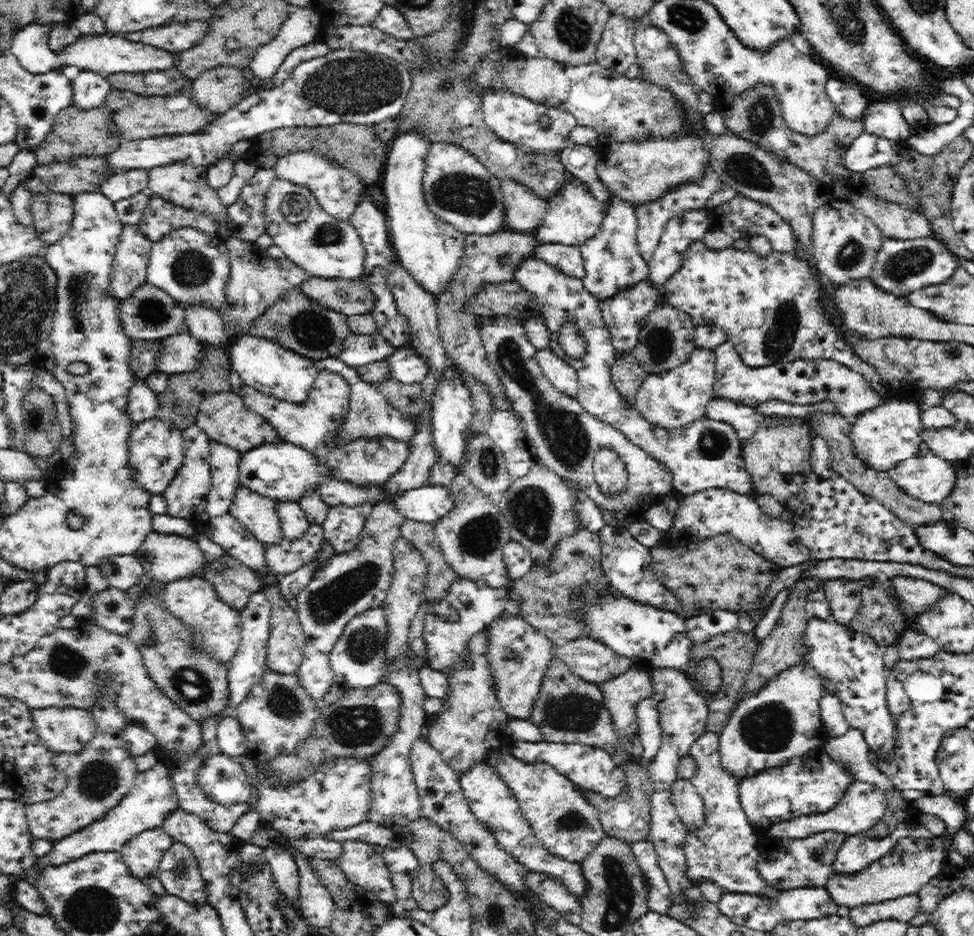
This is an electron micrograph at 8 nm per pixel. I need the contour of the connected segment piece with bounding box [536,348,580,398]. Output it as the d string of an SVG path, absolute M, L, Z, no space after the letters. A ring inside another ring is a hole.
M554 349L537 350L536 361L544 377L554 388L571 398L576 398L580 386L578 374L573 367L555 354Z

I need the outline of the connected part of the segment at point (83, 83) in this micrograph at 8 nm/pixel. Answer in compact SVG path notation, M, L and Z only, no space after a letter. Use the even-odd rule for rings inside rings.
M80 71L72 81L72 104L80 109L99 107L112 89L105 74Z

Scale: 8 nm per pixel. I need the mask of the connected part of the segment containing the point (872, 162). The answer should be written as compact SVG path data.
M872 133L858 136L844 156L844 166L852 172L866 172L896 160L898 143Z

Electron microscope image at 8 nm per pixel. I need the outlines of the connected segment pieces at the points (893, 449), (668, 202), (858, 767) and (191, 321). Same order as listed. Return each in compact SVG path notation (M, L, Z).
M907 394L887 399L885 404L862 412L849 433L856 458L872 470L887 472L899 462L916 456L923 447L921 412L916 397Z
M709 160L708 164L704 167L702 180L692 184L684 184L683 187L672 188L671 192L666 192L658 200L650 200L648 203L635 206L638 221L636 243L644 260L648 262L652 258L668 220L690 210L705 208L708 198L722 188L726 188L726 186L723 182L720 182L719 176L714 172Z
M849 727L849 731L839 737L829 737L822 746L826 755L842 765L846 765L848 773L857 781L876 785L882 790L896 789L885 774L877 770L870 760L870 747L860 729Z
M189 305L185 308L186 332L200 342L212 347L222 347L226 352L232 340L224 330L221 314L216 307Z

